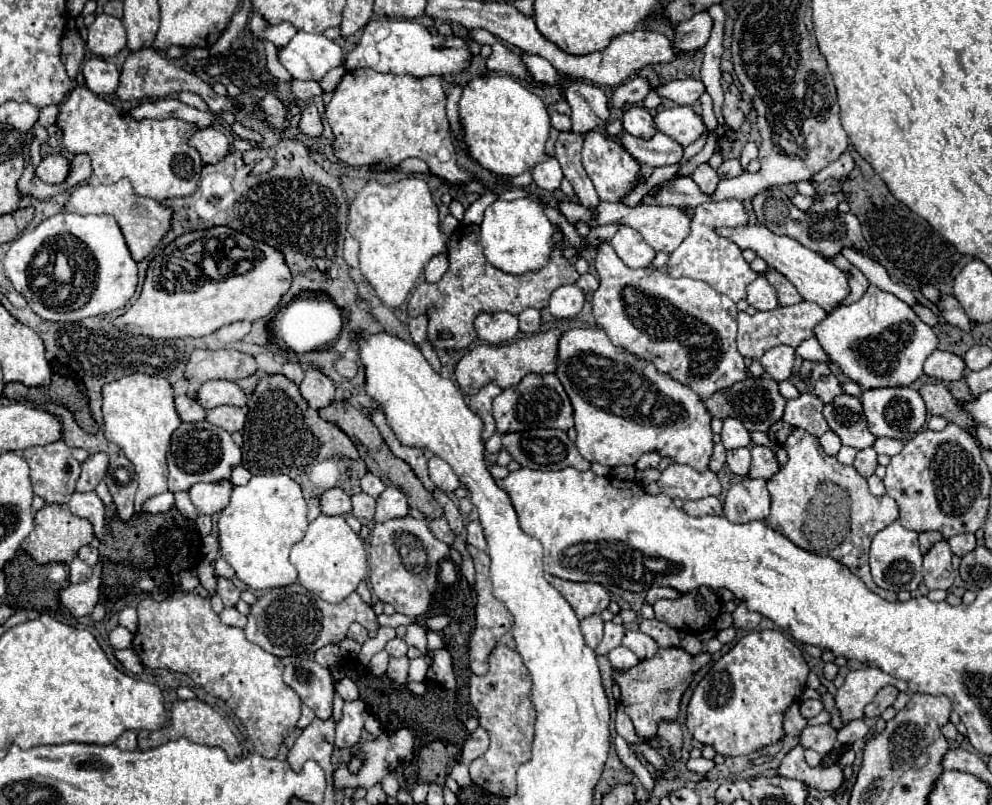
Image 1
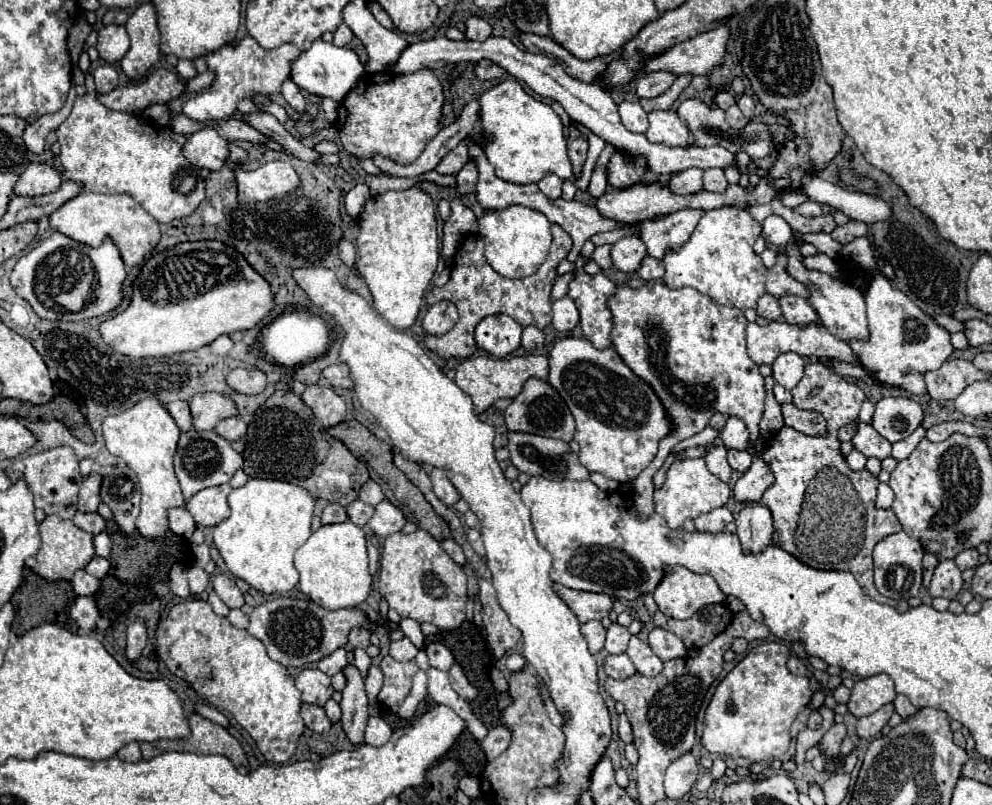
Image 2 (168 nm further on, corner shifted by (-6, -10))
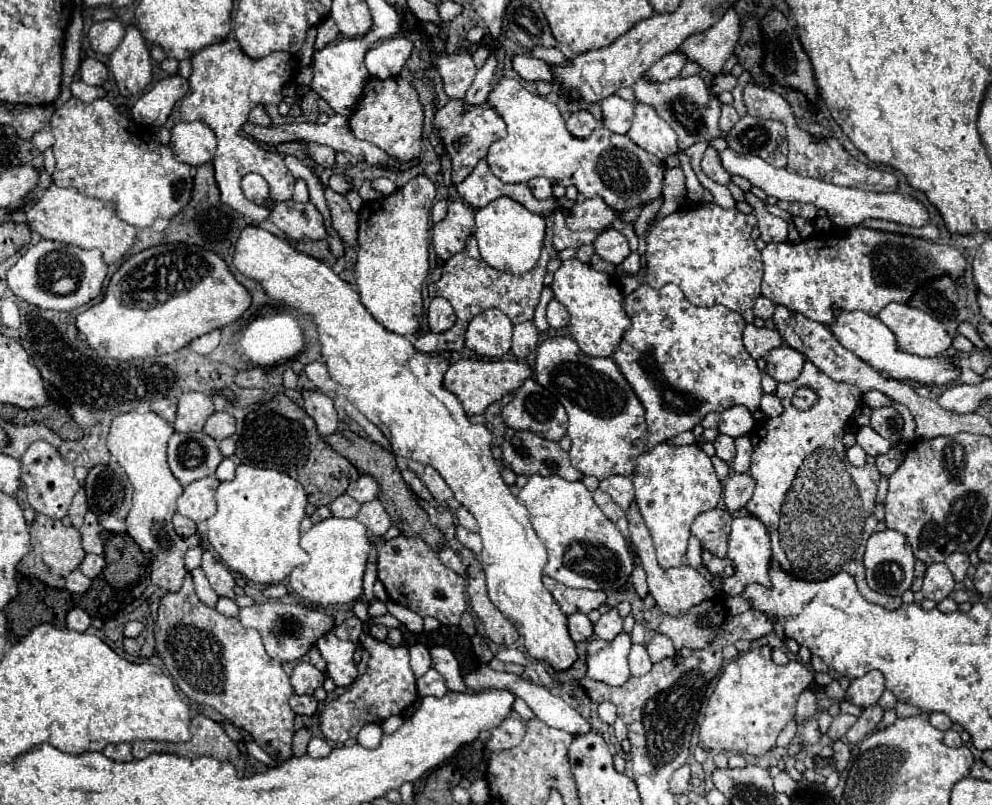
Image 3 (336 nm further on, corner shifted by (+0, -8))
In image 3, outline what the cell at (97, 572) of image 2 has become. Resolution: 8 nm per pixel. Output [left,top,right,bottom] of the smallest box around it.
[79,554,105,578]

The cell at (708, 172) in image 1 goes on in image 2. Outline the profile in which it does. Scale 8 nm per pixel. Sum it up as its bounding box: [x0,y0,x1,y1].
[703,168,727,192]

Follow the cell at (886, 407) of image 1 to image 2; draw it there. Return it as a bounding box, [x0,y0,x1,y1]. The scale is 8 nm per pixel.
[871,398,923,444]

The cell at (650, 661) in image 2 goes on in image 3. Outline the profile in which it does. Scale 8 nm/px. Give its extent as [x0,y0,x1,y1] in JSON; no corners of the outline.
[629,644,651,676]

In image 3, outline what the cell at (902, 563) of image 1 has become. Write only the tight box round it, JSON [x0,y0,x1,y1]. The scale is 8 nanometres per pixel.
[863,530,915,596]

